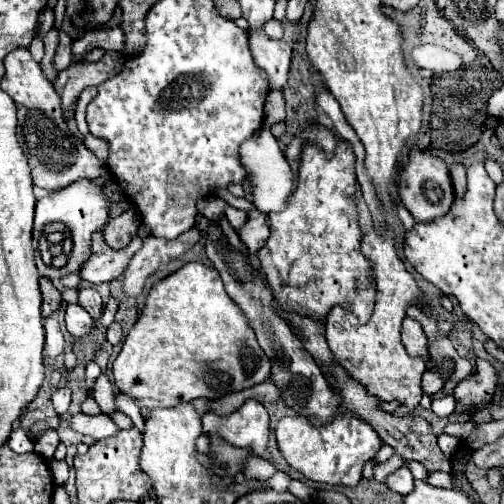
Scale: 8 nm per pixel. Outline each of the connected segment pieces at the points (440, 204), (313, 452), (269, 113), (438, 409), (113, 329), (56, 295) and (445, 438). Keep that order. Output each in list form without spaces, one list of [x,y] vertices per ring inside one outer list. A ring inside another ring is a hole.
[[[420,148],[410,150],[410,160],[400,170],[398,192],[400,192],[402,204],[420,222],[430,222],[438,216],[444,216],[454,202],[454,188],[452,188],[452,180],[450,180],[450,172],[446,168],[446,162],[438,156],[434,156],[432,152],[420,150]]]
[[[350,414],[336,416],[334,422],[320,428],[314,428],[302,416],[286,416],[276,424],[276,442],[284,460],[304,478],[332,486],[356,486],[362,478],[364,462],[372,460],[382,446],[376,430],[368,422]]]
[[[272,90],[266,98],[266,106],[264,106],[264,120],[266,126],[274,126],[278,122],[284,122],[286,112],[284,112],[284,96],[282,90]]]
[[[444,396],[440,400],[432,400],[432,412],[436,416],[450,416],[454,412],[454,398]]]
[[[112,322],[108,326],[108,332],[106,332],[106,340],[116,346],[120,340],[122,340],[122,322]]]
[[[42,276],[40,278],[40,290],[42,290],[42,316],[56,314],[60,304],[62,304],[62,298],[60,298],[60,292],[54,288],[52,280]]]
[[[440,434],[438,436],[438,446],[440,446],[440,450],[450,458],[452,456],[452,452],[456,450],[456,446],[458,446],[458,438],[454,438],[454,436],[450,436],[450,434]]]

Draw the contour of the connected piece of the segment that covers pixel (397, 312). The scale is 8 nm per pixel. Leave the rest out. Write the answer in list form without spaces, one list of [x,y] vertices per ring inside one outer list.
[[[372,228],[362,238],[362,252],[368,256],[372,264],[372,280],[374,280],[374,310],[366,324],[360,324],[352,312],[344,310],[342,306],[336,306],[328,318],[326,318],[326,342],[330,346],[334,364],[344,368],[350,378],[360,382],[368,394],[376,396],[382,402],[400,402],[402,406],[408,406],[410,410],[416,408],[416,404],[422,398],[420,380],[426,372],[422,360],[414,360],[406,354],[402,340],[400,340],[400,326],[406,316],[406,308],[410,304],[422,302],[422,294],[410,272],[404,268],[402,260],[396,256],[394,238],[392,232],[386,228],[386,234],[380,236],[376,228]]]

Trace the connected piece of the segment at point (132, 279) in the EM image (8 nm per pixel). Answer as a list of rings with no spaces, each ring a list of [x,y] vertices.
[[[192,228],[192,230],[180,234],[174,240],[148,236],[144,240],[142,250],[134,254],[134,258],[130,260],[128,268],[124,270],[124,278],[122,278],[124,280],[124,290],[132,298],[138,298],[138,294],[144,288],[146,278],[152,272],[156,272],[156,268],[160,264],[166,264],[166,262],[178,258],[180,254],[184,254],[186,250],[190,250],[200,238],[202,238],[202,232],[198,228]]]

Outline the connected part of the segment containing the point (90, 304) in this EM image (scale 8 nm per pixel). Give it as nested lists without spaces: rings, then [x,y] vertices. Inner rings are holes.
[[[80,288],[78,290],[78,304],[92,316],[98,318],[102,314],[102,298],[94,288]]]

